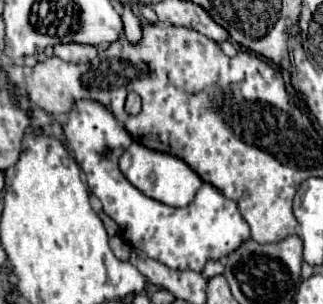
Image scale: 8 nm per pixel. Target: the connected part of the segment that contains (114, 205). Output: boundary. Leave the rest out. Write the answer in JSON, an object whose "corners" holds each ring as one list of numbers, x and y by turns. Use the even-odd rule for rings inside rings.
{"corners":[[86,99,76,101,64,125,64,135,68,149,76,155,76,163,86,173,90,191,102,201,104,213,116,221,124,239,136,249,142,249,148,257,170,269,202,271,208,257,220,259,232,253,240,241,250,239,248,223,242,219,238,205,226,199,214,185,204,183,198,189,198,199,188,207,164,205,136,189,118,169,118,157,132,143,132,137,100,103]]}

